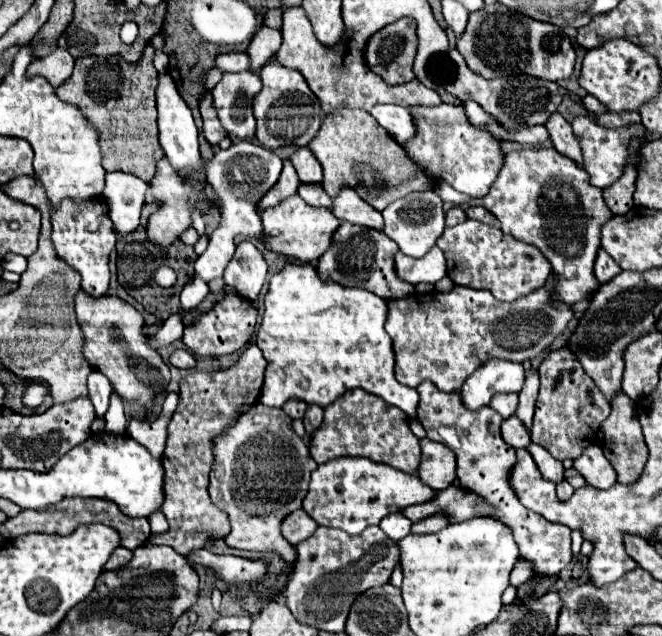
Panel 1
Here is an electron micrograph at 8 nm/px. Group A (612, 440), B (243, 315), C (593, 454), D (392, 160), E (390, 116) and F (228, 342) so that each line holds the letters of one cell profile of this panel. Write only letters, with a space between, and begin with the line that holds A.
A
B F
C
D
E

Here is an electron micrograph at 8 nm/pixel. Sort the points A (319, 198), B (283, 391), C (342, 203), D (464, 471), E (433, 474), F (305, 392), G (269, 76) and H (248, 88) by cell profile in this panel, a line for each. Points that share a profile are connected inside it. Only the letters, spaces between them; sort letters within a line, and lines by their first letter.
A
B F
C
D
E
G
H

